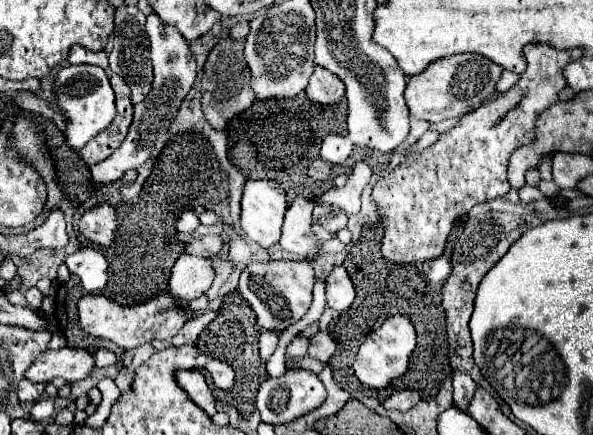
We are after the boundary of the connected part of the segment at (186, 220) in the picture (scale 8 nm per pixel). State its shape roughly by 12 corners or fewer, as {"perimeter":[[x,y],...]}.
{"perimeter":[[183,211],[177,231],[192,232],[200,220],[194,211]]}

